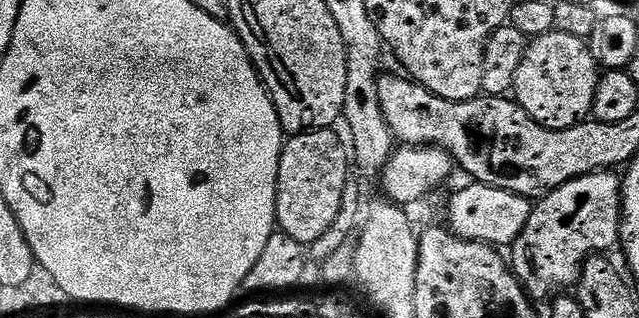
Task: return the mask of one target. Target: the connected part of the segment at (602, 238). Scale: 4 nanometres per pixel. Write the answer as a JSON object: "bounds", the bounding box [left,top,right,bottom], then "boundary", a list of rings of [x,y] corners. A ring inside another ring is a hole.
{"bounds":[509,170,621,301],"boundary":[[[614,170],[577,177],[561,185],[556,191],[548,191],[532,206],[525,229],[510,248],[509,266],[532,300],[540,301],[539,299],[545,298],[546,295],[554,296],[556,293],[566,292],[578,284],[579,272],[588,259],[602,256],[611,246],[619,243],[620,218],[621,179]]]}

